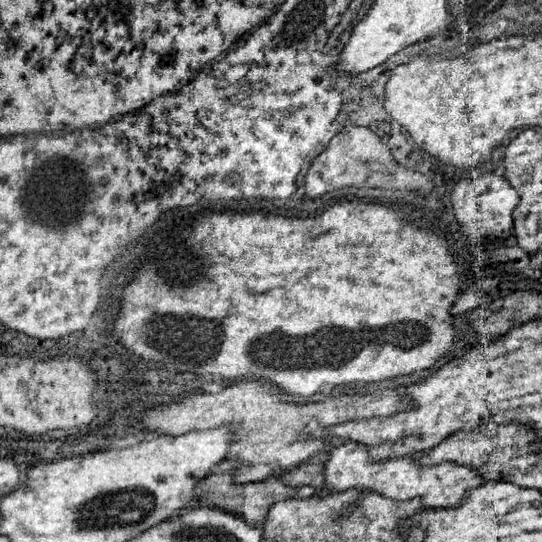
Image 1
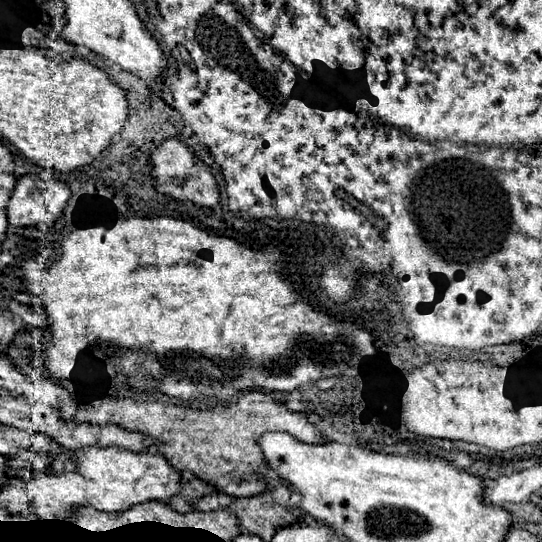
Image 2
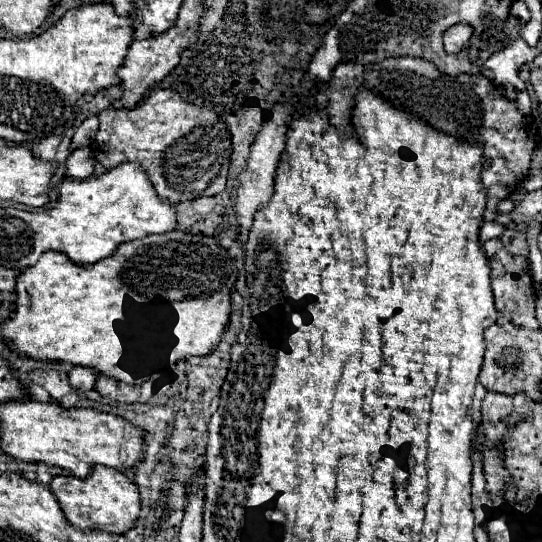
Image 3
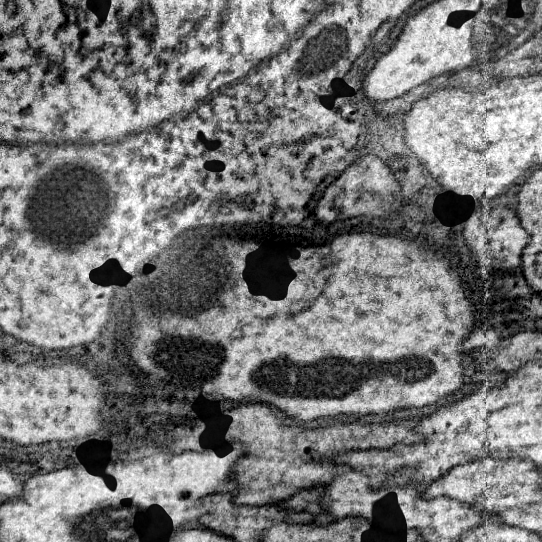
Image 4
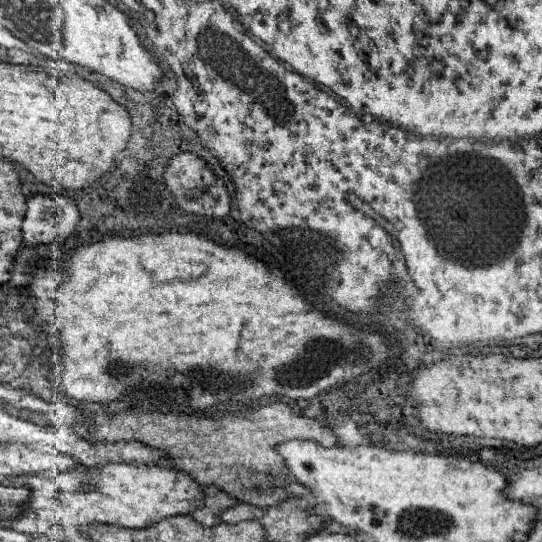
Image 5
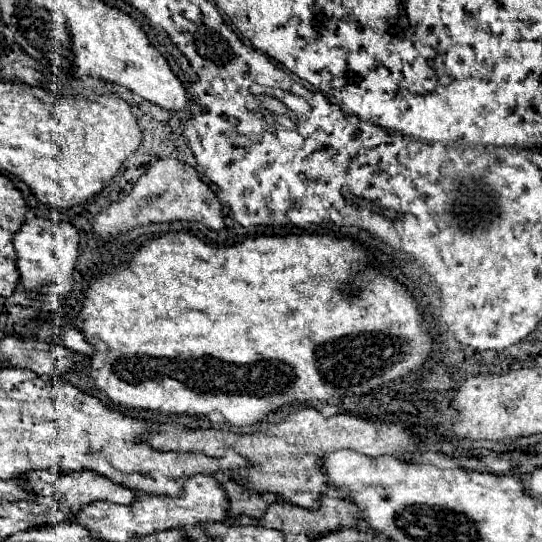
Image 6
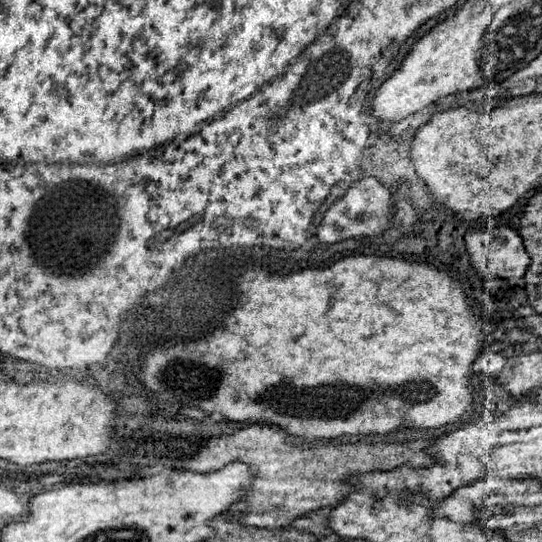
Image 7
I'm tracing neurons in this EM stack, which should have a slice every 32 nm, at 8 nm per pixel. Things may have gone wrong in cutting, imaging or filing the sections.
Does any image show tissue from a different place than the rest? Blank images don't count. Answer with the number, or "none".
3

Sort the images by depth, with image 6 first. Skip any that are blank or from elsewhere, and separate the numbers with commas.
6, 1, 4, 7, 2, 5

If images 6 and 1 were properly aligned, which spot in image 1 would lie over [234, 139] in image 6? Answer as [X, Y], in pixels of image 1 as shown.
[290, 112]

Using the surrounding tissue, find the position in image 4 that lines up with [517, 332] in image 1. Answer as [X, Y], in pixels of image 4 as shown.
[520, 374]

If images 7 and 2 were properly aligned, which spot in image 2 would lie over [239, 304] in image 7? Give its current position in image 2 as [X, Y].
[290, 275]

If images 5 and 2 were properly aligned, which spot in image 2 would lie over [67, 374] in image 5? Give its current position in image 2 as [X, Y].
[47, 352]

